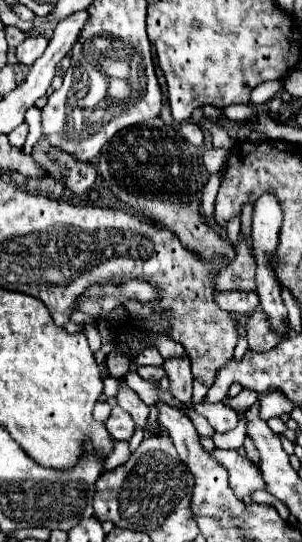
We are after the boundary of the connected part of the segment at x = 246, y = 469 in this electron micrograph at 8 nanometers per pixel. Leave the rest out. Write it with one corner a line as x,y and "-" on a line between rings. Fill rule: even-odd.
214,450
212,456
228,468
230,486
238,498
250,496
256,490
266,490
266,482
260,468
248,458
240,456
236,450

